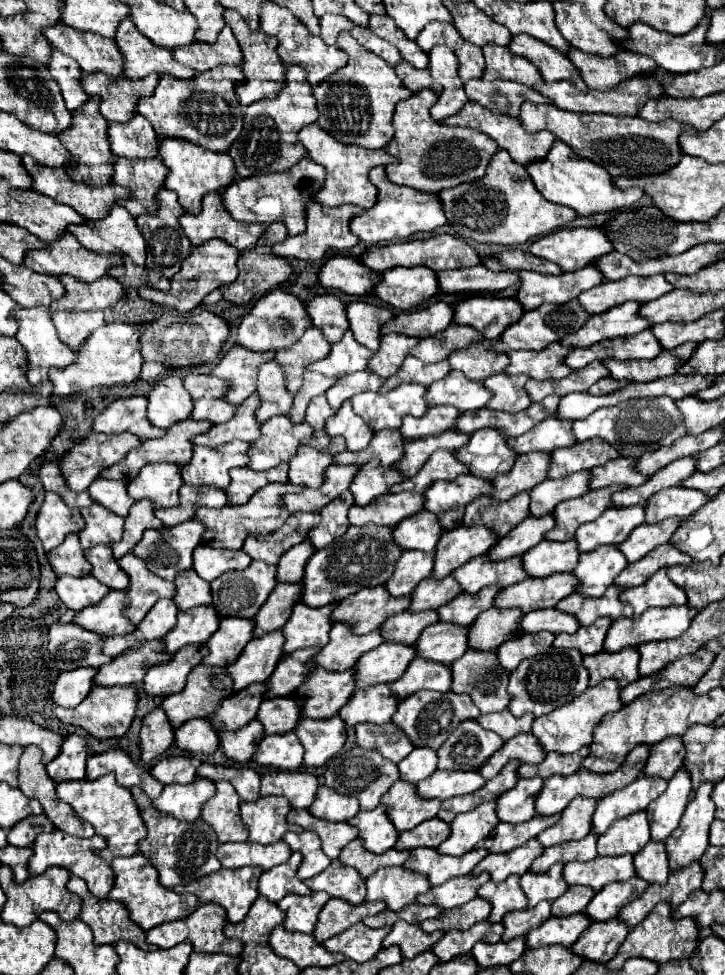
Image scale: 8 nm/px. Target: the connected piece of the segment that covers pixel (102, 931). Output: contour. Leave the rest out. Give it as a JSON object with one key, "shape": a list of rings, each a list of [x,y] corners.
{"shape":[[[77,876],[67,882],[67,890],[81,896],[83,906],[79,920],[83,920],[93,930],[95,944],[117,944],[125,940],[141,950],[155,950],[155,946],[145,940],[145,932],[137,924],[131,924],[131,920],[127,920],[127,908],[123,908],[123,904],[109,898],[95,898],[87,890],[87,884]]]}

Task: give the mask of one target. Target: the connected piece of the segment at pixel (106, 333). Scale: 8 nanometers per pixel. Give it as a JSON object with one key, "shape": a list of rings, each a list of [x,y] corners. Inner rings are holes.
{"shape":[[[103,324],[99,326],[79,350],[75,350],[75,362],[65,368],[49,368],[49,380],[55,386],[55,394],[67,396],[81,390],[91,390],[111,384],[131,384],[139,378],[143,356],[139,352],[139,330],[131,324]]]}

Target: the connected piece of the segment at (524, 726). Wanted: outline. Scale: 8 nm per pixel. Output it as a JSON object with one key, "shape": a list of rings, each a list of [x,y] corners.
{"shape":[[[505,708],[503,712],[493,712],[493,714],[481,714],[477,718],[477,722],[485,728],[485,730],[493,730],[497,732],[505,742],[517,734],[525,734],[531,730],[531,722],[533,716],[521,716],[515,718],[511,716],[511,712]]]}

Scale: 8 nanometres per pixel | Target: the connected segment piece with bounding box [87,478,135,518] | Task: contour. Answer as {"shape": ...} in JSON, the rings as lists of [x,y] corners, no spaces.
{"shape":[[[105,478],[93,480],[91,486],[87,488],[87,492],[93,498],[93,502],[105,506],[107,510],[111,510],[123,518],[127,516],[129,508],[135,502],[127,496],[127,486],[123,482],[117,482],[117,480],[105,480]]]}

